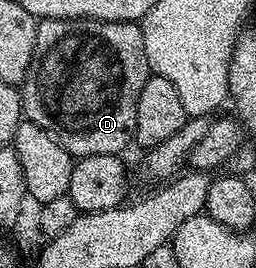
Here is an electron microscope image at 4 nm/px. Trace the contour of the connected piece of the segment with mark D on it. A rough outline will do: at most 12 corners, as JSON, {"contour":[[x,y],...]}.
{"contour":[[46,17],[24,120],[124,154],[151,75],[135,21]]}

